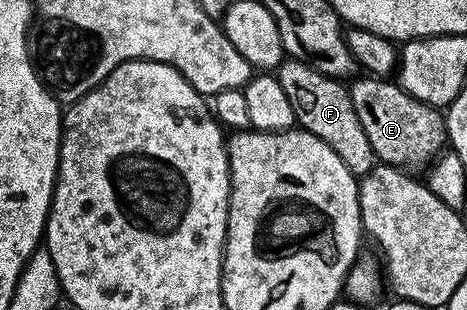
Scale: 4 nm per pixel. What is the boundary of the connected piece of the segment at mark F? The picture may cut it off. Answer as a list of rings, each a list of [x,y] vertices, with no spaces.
[[[294,59],[283,60],[277,76],[281,87],[285,87],[285,95],[289,95],[298,128],[317,135],[321,143],[329,143],[337,159],[341,159],[341,163],[349,167],[356,179],[373,171],[377,164],[373,146],[369,144],[369,135],[365,135],[365,127],[361,127],[361,119],[357,119],[357,111],[353,111],[353,99],[348,86],[342,80],[325,75],[303,61]]]

